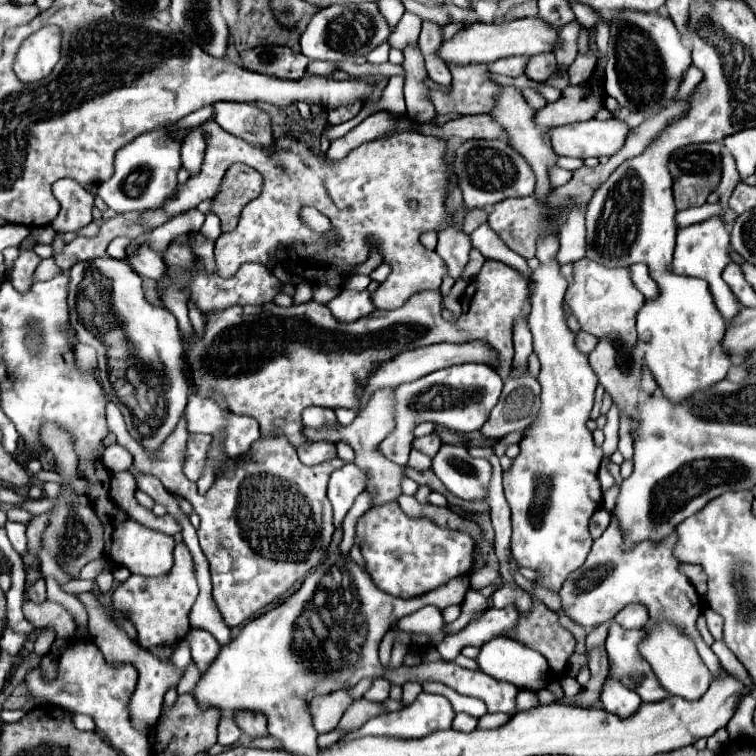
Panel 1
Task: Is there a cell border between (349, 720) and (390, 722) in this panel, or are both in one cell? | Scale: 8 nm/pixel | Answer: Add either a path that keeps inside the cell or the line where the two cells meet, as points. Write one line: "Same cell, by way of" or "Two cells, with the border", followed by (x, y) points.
Two cells, with the border (350, 731), (360, 729), (370, 719), (385, 712)

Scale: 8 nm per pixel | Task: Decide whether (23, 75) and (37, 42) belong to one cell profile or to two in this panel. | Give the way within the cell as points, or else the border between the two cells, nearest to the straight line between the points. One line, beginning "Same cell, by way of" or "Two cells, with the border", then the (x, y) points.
Same cell, by way of (32, 60)

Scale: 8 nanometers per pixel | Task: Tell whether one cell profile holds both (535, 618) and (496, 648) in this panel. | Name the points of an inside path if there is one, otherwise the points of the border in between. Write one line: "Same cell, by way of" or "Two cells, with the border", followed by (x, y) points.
Two cells, with the border (505, 635), (507, 638), (526, 645), (527, 648), (543, 655), (547, 661), (550, 679)

